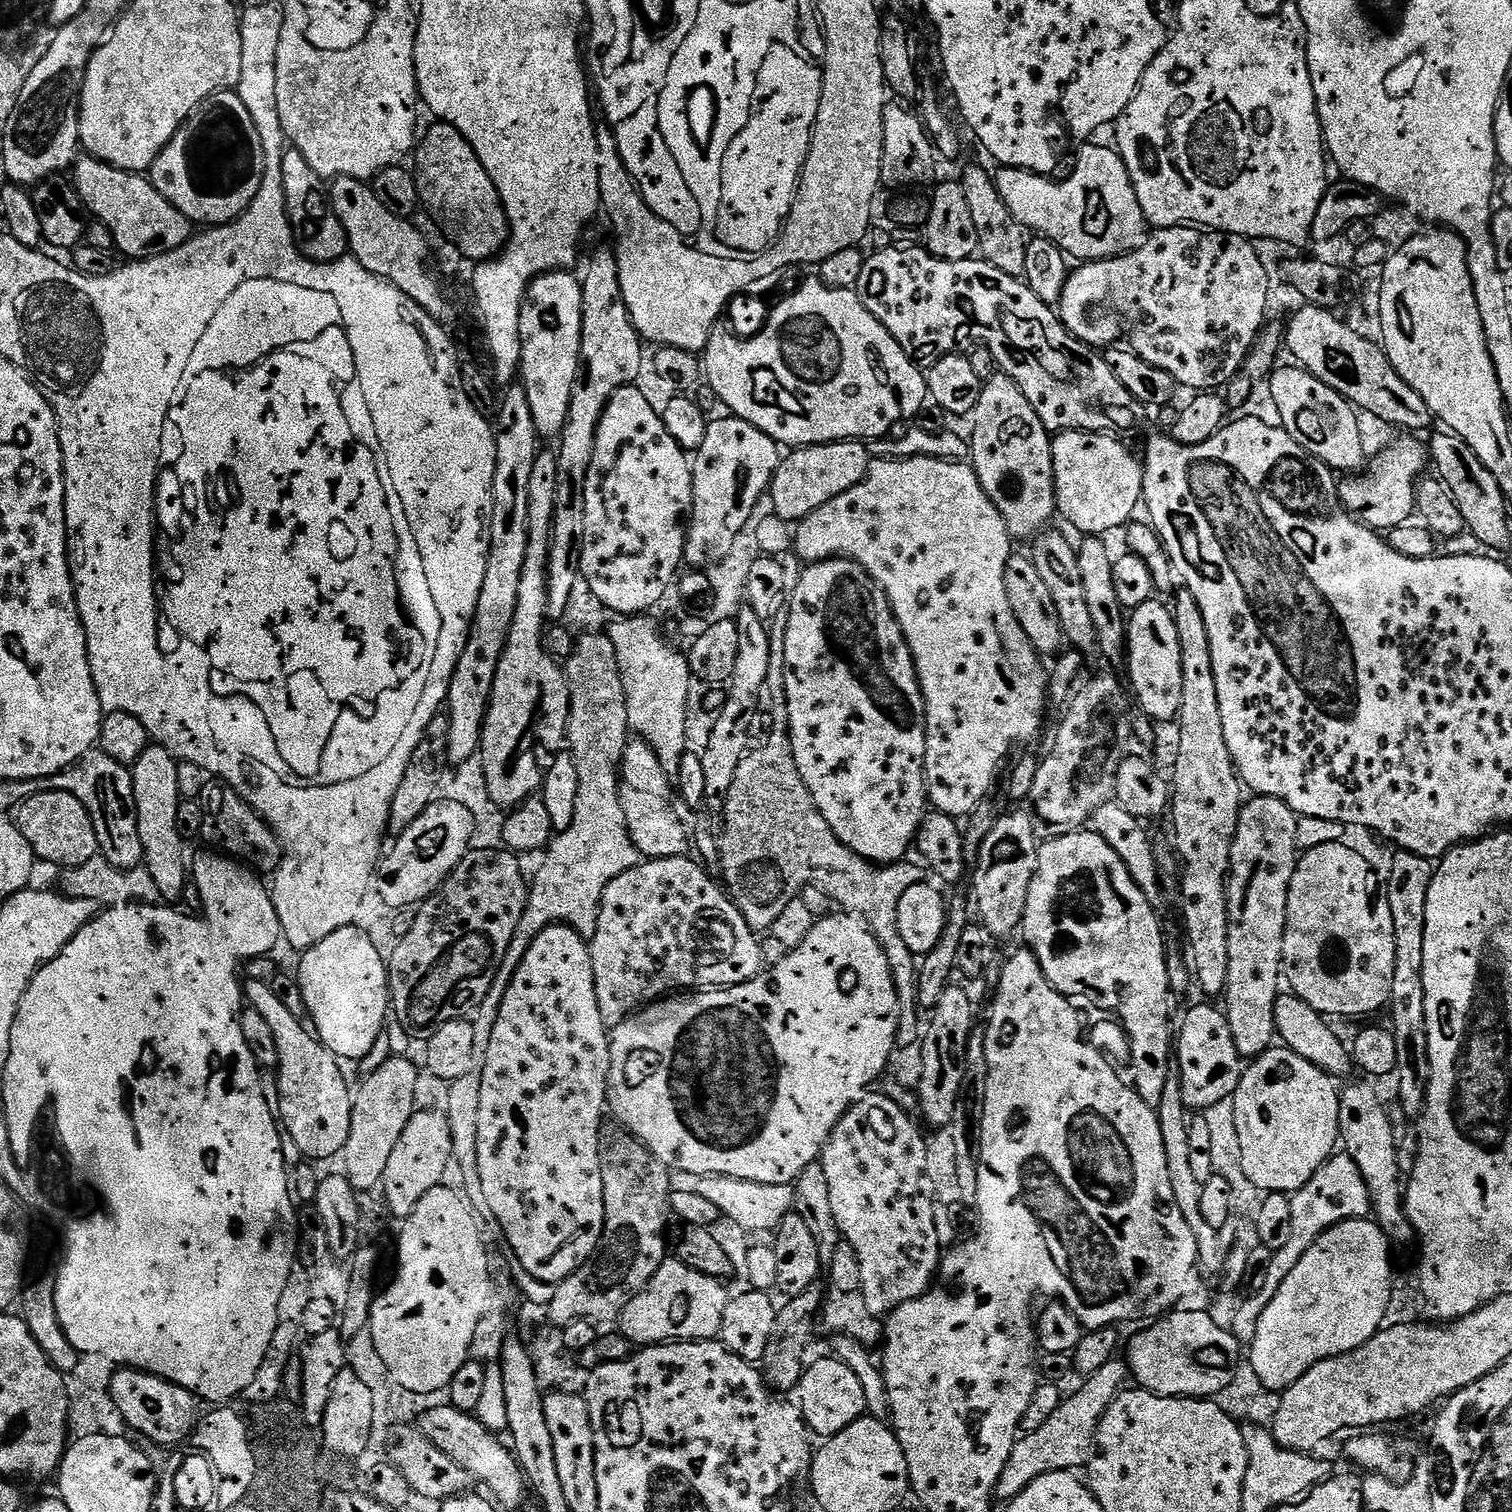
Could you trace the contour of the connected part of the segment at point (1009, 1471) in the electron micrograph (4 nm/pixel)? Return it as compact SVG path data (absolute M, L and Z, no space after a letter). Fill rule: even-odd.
M1113 1358L1109 1364L1102 1366L1093 1376L1083 1381L1080 1392L1070 1395L1060 1403L1050 1420L1036 1432L1029 1432L1017 1439L1014 1450L1008 1459L1006 1470L1000 1479L999 1499L1010 1502L1030 1482L1042 1478L1051 1472L1070 1472L1080 1470L1087 1465L1096 1448L1096 1431L1106 1410L1114 1403L1125 1387L1124 1379L1129 1379L1130 1369L1123 1359Z

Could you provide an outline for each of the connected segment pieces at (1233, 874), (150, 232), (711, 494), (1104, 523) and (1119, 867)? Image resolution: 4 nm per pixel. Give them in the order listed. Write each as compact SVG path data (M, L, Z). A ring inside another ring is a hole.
M1256 796L1240 810L1228 881L1230 970L1226 1015L1241 1057L1263 1055L1277 1043L1276 998L1281 995L1288 895L1296 873L1296 813L1278 798Z
M81 155L71 169L71 183L76 189L76 193L82 198L84 207L97 221L109 227L115 239L115 247L120 248L132 260L149 260L151 256L161 256L178 246L182 246L194 235L194 225L186 218L173 204L152 185L151 179L147 175L127 172L121 168L115 168L112 164L104 160L97 160L94 156Z
M731 414L724 417L725 420L716 418L709 423L705 441L700 448L695 449L692 460L692 507L684 542L684 558L687 567L692 570L708 570L726 559L734 549L734 540L750 521L755 507L765 499L766 493L771 489L772 477L782 463L781 445L762 430L758 430L758 426L739 420Z
M1072 430L1076 432L1066 432L1064 434L1056 434L1052 442L1052 461L1055 466L1055 484L1056 484L1056 505L1057 513L1064 516L1078 531L1084 536L1104 536L1106 532L1114 530L1120 526L1125 527L1132 519L1134 510L1140 506L1143 499L1144 474L1141 461L1136 460L1133 454L1119 441L1119 437L1109 433L1093 433L1088 430Z
M1081 830L1071 832L1065 836L1052 836L1049 844L1041 843L1040 861L1036 867L1036 877L1030 886L1030 898L1026 902L1024 911L1024 922L1022 933L1028 939L1027 947L1036 956L1040 969L1044 971L1044 976L1051 982L1063 996L1077 998L1081 996L1084 1000L1089 1000L1092 1004L1097 1004L1104 1012L1117 1012L1120 1015L1121 1025L1128 1026L1134 1022L1137 1035L1141 1041L1152 1040L1152 1061L1147 1061L1136 1076L1136 1093L1139 1094L1146 1103L1158 1106L1162 1102L1162 1094L1166 1094L1166 1082L1168 1075L1174 1071L1174 1020L1172 1024L1172 1008L1168 1005L1168 999L1172 996L1172 980L1168 977L1168 956L1164 953L1164 932L1160 929L1160 920L1156 917L1153 901L1146 898L1146 894L1140 889L1138 882L1130 874L1122 862L1120 855L1094 830Z

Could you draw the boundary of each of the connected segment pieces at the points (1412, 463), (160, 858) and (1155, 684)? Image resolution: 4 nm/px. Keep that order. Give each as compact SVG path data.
M1400 440L1389 444L1379 456L1371 457L1370 468L1372 464L1372 473L1369 476L1357 475L1353 484L1339 485L1340 502L1355 514L1369 528L1377 530L1391 530L1399 528L1401 524L1409 523L1413 519L1414 509L1417 507L1417 485L1418 481L1425 475L1424 467L1429 467L1430 452L1427 447L1424 448L1416 440Z
M149 746L130 768L144 864L154 882L158 882L158 890L164 898L182 895L184 883L188 880L188 860L184 857L184 840L180 837L182 797L178 790L178 768L176 757L159 746Z
M1153 598L1148 600L1141 608L1135 609L1131 613L1130 619L1126 624L1126 665L1128 664L1128 672L1132 675L1132 688L1131 691L1134 693L1136 691L1136 696L1140 699L1140 709L1139 711L1143 715L1148 716L1153 722L1160 722L1160 720L1172 720L1175 721L1180 714L1180 707L1182 706L1182 642L1178 638L1178 626L1176 625L1176 617L1174 615L1173 609L1168 608L1166 605L1160 601L1160 598Z

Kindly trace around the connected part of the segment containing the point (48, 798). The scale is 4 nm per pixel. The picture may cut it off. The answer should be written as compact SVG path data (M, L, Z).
M39 792L19 805L20 833L32 848L37 861L57 864L60 870L77 868L98 855L100 843L94 830L92 815L69 792Z

